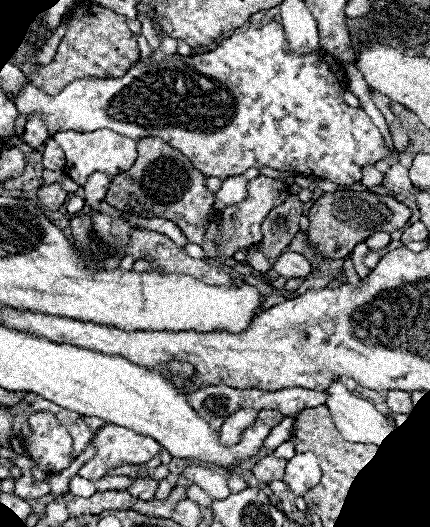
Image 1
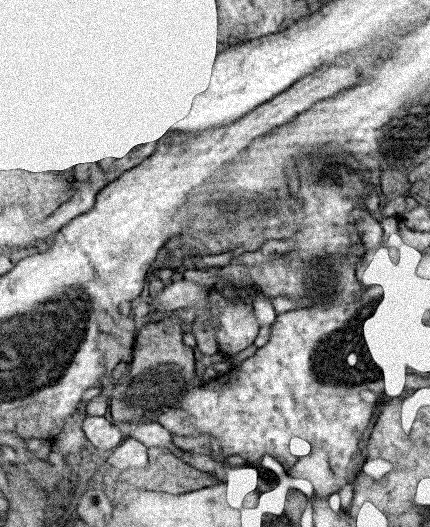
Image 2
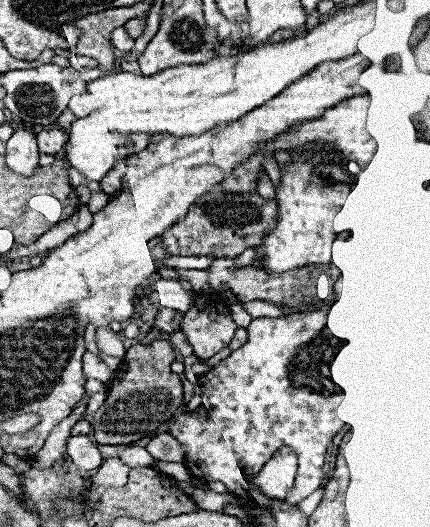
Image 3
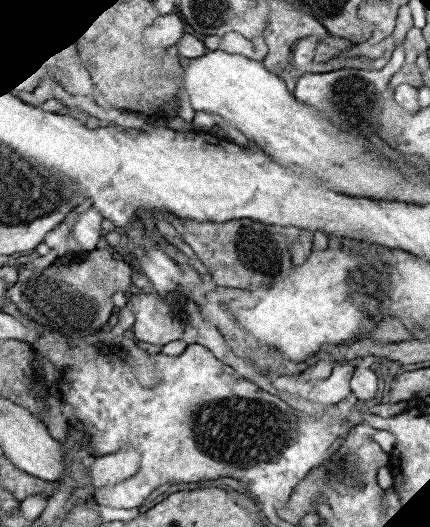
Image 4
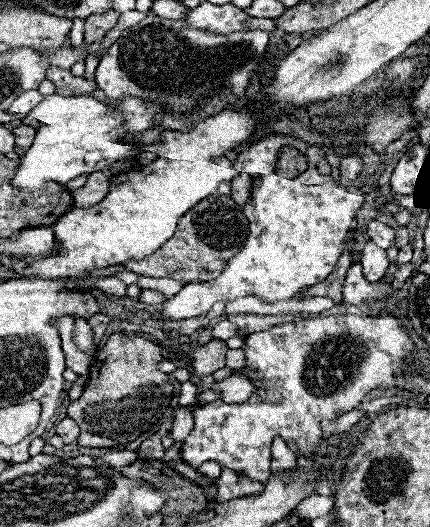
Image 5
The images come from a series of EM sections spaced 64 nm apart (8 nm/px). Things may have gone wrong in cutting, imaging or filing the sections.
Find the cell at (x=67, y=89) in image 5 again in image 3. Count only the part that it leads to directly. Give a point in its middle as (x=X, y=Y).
(x=96, y=42)

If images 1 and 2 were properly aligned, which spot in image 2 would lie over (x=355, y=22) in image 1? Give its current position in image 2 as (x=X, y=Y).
(x=282, y=522)

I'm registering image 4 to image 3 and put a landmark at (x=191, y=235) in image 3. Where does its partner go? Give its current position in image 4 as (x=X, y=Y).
(x=213, y=240)

